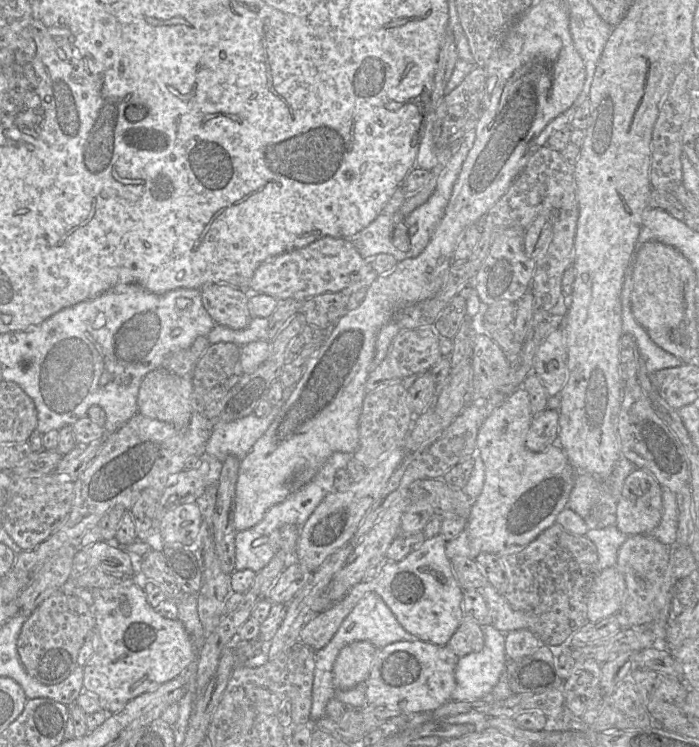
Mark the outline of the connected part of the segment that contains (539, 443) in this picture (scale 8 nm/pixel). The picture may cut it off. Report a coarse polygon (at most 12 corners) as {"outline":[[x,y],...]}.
{"outline":[[559,411],[532,415],[525,446],[545,451],[558,437]]}

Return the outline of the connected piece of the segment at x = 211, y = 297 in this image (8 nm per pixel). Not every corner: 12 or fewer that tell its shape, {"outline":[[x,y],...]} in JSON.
{"outline":[[231,284],[199,288],[215,325],[234,330],[252,320],[249,291]]}

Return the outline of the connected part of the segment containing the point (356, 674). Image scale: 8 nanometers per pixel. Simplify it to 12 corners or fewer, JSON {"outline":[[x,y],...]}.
{"outline":[[368,641],[345,646],[334,663],[334,686],[365,684],[377,648]]}

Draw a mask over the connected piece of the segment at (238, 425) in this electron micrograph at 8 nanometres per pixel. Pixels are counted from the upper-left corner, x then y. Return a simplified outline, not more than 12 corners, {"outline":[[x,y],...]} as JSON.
{"outline":[[278,409],[215,424],[206,455],[242,461]]}

